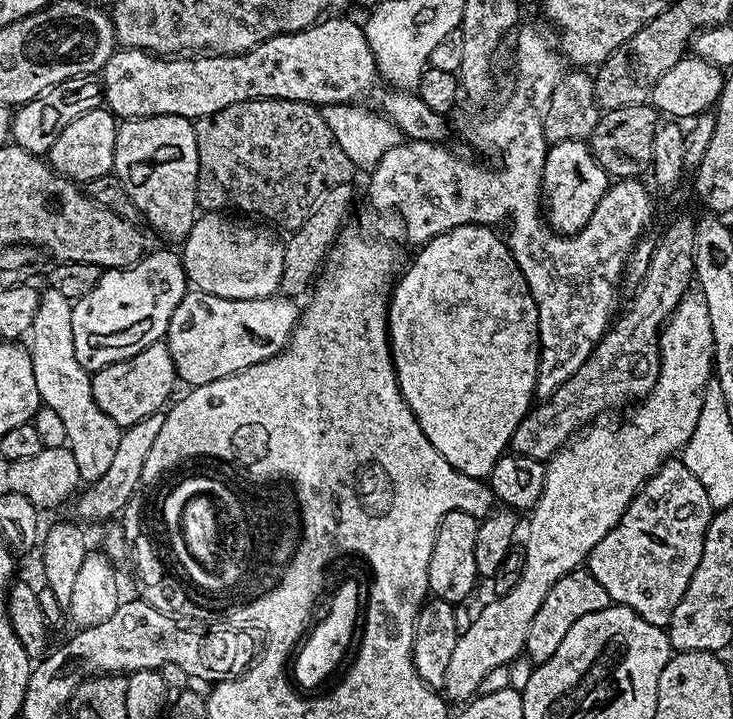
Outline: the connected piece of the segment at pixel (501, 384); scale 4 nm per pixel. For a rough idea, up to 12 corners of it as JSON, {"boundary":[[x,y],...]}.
{"boundary":[[483,224],[395,281],[396,382],[484,480],[528,415],[536,303]]}

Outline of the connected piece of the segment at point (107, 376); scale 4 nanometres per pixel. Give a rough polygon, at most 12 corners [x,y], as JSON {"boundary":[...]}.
{"boundary":[[164,342],[91,373],[121,430],[161,411],[178,384]]}

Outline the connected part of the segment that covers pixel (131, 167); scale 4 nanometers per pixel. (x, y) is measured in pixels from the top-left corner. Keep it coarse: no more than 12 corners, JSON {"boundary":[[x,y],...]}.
{"boundary":[[185,116],[123,121],[112,163],[137,213],[183,241],[198,215]]}

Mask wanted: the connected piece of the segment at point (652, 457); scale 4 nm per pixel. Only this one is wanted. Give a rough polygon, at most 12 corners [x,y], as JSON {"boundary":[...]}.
{"boundary":[[689,290],[660,377],[545,467],[520,581],[461,631],[449,701],[523,653],[550,586],[587,561],[694,434],[714,330]]}

